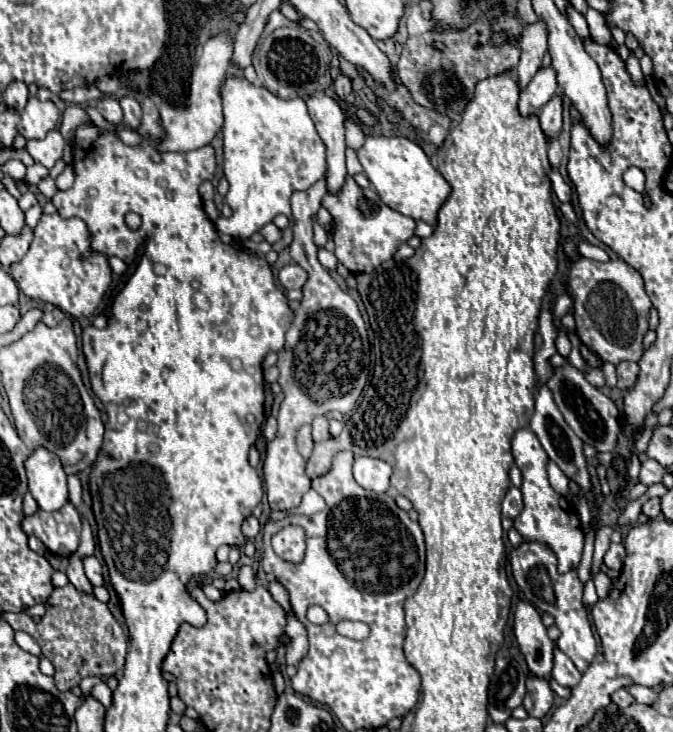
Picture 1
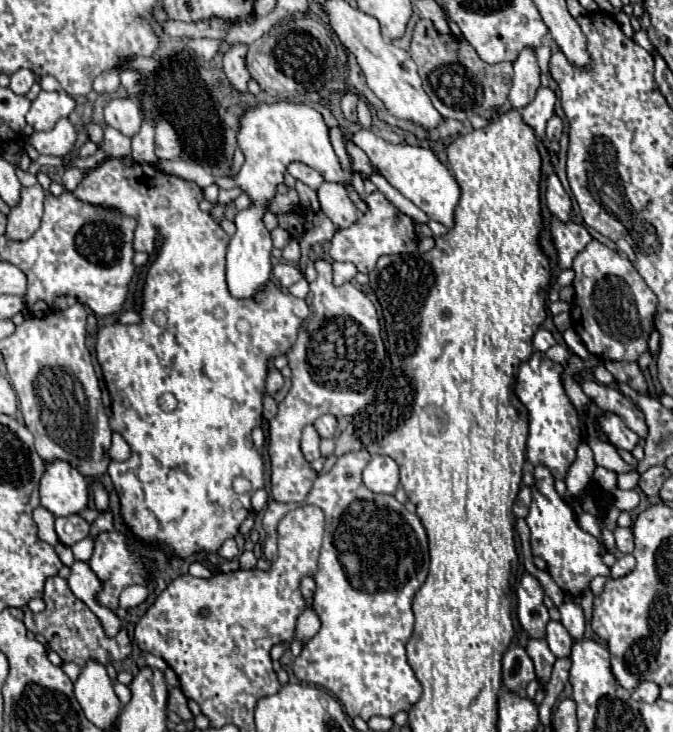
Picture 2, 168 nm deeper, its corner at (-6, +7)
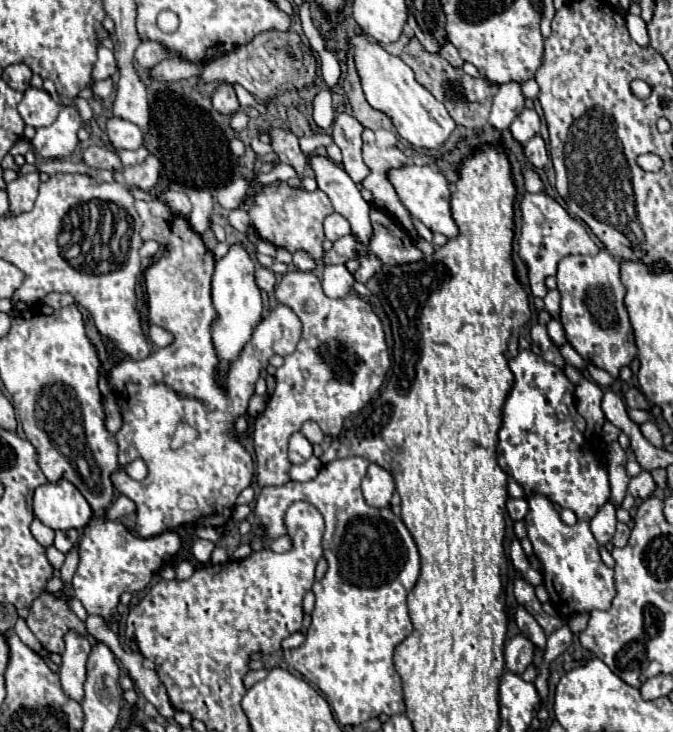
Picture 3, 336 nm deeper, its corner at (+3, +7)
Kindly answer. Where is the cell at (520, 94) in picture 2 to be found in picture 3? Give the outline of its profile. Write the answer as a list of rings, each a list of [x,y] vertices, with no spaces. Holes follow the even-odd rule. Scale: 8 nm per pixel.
[[[519,82],[501,84],[493,98],[489,124],[497,132],[503,132],[511,126],[513,118],[517,118],[517,114],[521,114],[523,108],[525,108],[525,98],[521,94],[521,84]]]

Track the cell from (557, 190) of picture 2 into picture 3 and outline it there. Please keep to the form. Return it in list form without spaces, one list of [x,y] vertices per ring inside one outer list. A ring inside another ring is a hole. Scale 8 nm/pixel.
[[[533,168],[523,170],[523,180],[525,180],[525,190],[527,192],[545,192],[543,182],[541,182],[541,178],[537,176],[537,172]]]

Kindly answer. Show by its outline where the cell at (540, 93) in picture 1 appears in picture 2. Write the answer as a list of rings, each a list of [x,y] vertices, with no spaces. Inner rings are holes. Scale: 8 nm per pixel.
[[[540,86],[536,90],[536,98],[520,110],[524,122],[534,128],[540,142],[542,136],[546,136],[546,122],[554,114],[554,102],[556,102],[556,94],[548,86]]]

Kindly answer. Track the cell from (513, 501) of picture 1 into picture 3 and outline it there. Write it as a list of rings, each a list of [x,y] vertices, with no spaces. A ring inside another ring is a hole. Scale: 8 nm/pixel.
[[[509,498],[509,500],[507,500],[507,510],[509,510],[509,516],[511,516],[513,520],[523,520],[525,514],[529,512],[529,504],[527,504],[525,498],[521,498],[521,500]]]

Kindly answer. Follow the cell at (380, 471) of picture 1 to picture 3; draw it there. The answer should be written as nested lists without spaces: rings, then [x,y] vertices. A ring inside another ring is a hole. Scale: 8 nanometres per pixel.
[[[371,464],[367,476],[363,478],[361,490],[363,490],[363,498],[369,506],[387,508],[391,502],[391,496],[395,492],[395,482],[387,470],[383,470],[377,464]]]

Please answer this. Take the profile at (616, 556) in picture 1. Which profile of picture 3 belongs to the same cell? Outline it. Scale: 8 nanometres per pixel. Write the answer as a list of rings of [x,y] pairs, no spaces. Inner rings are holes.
[[[617,524],[617,532],[615,532],[615,536],[613,536],[613,546],[625,546],[627,544],[627,540],[629,540],[629,534],[631,534],[631,528],[627,526],[627,524]]]

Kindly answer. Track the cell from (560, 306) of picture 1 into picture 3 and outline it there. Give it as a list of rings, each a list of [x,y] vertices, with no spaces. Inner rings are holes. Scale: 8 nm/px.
[[[549,290],[547,296],[543,298],[545,302],[545,310],[553,316],[553,318],[559,318],[559,302],[561,302],[561,294],[557,290]]]

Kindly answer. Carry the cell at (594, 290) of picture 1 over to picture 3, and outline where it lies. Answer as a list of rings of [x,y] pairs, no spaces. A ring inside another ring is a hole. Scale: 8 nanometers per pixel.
[[[599,252],[595,256],[565,256],[557,268],[557,290],[561,294],[561,324],[569,344],[583,360],[607,370],[613,378],[637,356],[633,330],[623,306],[625,286],[619,280],[619,258]]]

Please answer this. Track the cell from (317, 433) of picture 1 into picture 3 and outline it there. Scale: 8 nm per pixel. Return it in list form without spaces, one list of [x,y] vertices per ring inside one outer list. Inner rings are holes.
[[[305,422],[301,428],[301,434],[311,442],[311,444],[321,444],[323,442],[323,432],[315,422]]]

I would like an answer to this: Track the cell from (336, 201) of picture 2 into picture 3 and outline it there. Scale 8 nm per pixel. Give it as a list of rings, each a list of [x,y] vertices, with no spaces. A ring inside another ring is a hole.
[[[333,212],[333,214],[329,214],[329,216],[325,218],[323,228],[325,228],[325,238],[331,240],[331,242],[335,242],[335,240],[341,238],[341,236],[351,234],[349,222],[347,222],[341,214],[337,214],[337,212]]]

